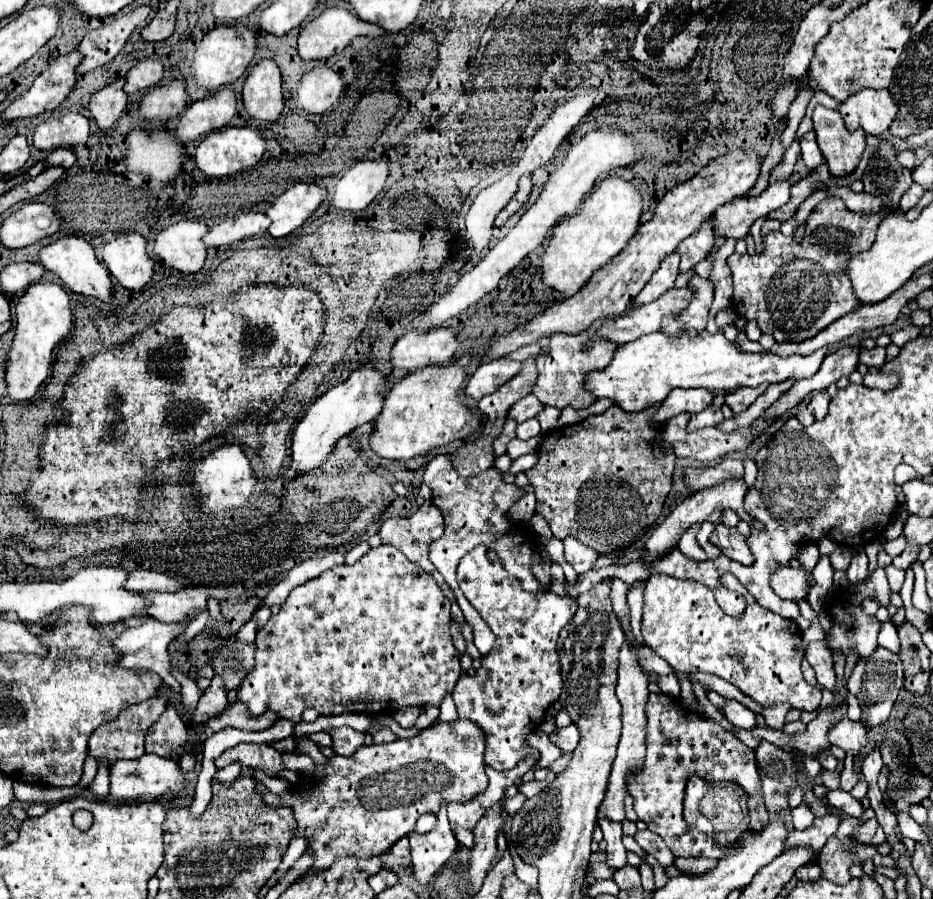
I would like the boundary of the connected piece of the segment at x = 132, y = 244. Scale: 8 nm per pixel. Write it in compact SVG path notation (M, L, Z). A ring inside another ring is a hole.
M120 234L102 250L108 272L128 290L144 288L154 276L154 260L146 252L146 240L136 234Z

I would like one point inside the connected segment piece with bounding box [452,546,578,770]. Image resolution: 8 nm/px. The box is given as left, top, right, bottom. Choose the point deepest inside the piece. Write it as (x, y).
(519, 680)

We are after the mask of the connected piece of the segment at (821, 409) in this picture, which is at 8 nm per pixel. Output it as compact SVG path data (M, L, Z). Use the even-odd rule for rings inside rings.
M820 392L820 394L814 394L814 396L808 400L808 406L806 406L806 408L812 412L814 420L820 420L820 418L826 416L828 404L830 404L828 392Z

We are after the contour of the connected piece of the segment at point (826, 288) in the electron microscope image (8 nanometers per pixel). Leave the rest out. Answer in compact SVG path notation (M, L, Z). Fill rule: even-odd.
M826 198L820 202L810 218L806 220L806 236L802 244L796 244L794 238L784 238L778 230L770 232L764 240L764 254L762 256L748 256L748 254L732 254L726 262L732 270L734 280L734 296L732 306L736 306L736 312L744 316L746 320L756 320L764 334L772 334L776 342L802 342L818 332L822 332L828 324L832 324L836 318L854 312L858 308L858 300L854 296L854 290L850 286L850 280L844 276L844 266L850 260L850 256L864 252L872 246L878 224L890 216L892 212L876 212L876 216L860 216L860 212L852 212L844 206L840 198Z

